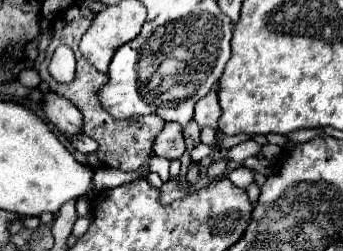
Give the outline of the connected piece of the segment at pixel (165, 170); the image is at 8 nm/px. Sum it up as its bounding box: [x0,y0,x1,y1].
[149,157,169,181]

